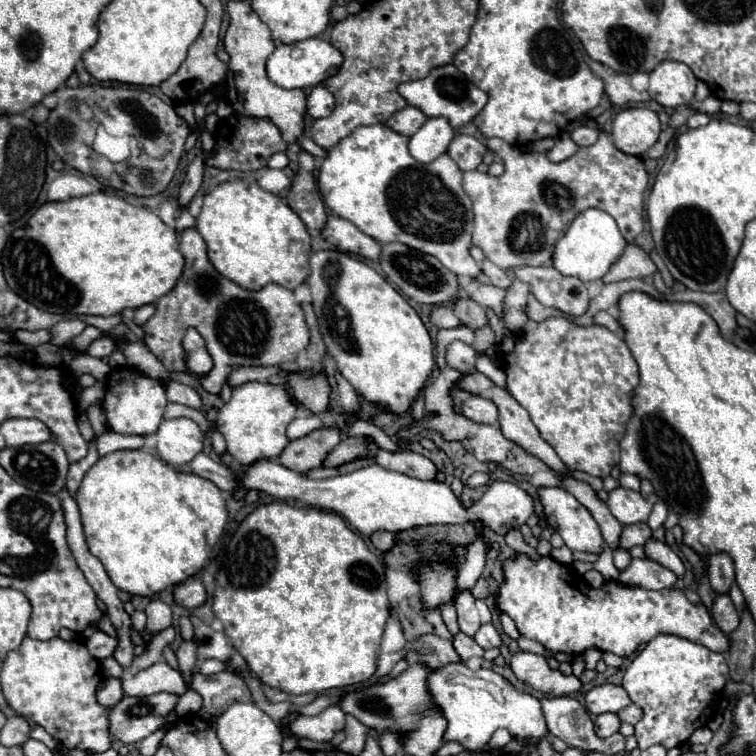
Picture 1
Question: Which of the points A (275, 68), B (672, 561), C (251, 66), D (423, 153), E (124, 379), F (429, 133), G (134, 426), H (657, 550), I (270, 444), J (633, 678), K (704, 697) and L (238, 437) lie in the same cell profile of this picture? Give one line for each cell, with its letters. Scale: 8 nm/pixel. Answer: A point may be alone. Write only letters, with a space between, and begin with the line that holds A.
A
B H
C
D F
E G
I L
J K

